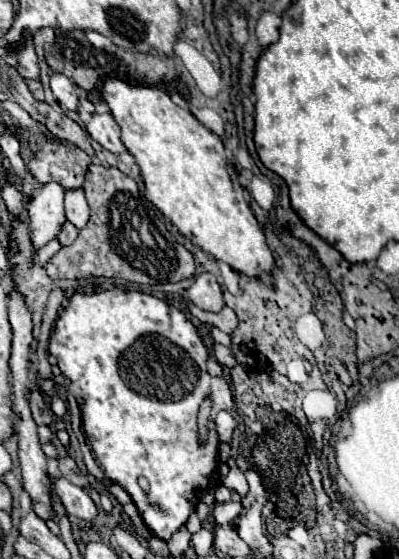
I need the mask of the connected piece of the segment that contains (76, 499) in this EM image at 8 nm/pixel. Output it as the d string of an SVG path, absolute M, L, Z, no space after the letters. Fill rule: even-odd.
M66 478L54 480L54 492L60 496L68 514L72 514L80 520L86 520L86 522L90 522L98 516L98 508L92 502L92 498L88 496L88 492L84 488L70 484Z

